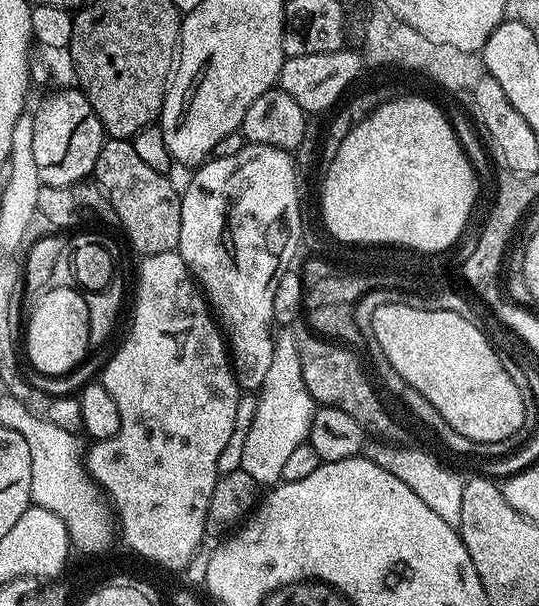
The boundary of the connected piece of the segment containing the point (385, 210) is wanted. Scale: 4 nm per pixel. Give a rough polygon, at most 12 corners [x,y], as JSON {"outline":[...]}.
{"outline":[[385,100],[334,150],[322,225],[451,250],[478,177],[447,115]]}

